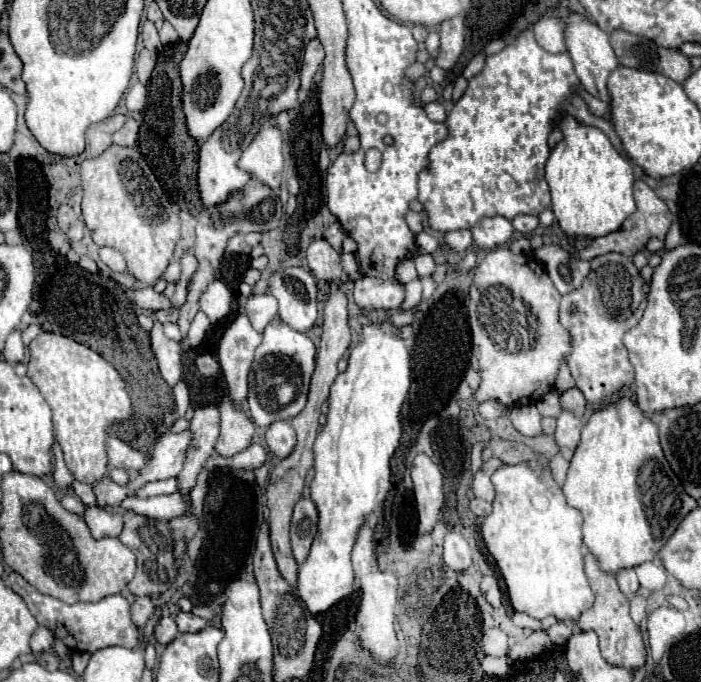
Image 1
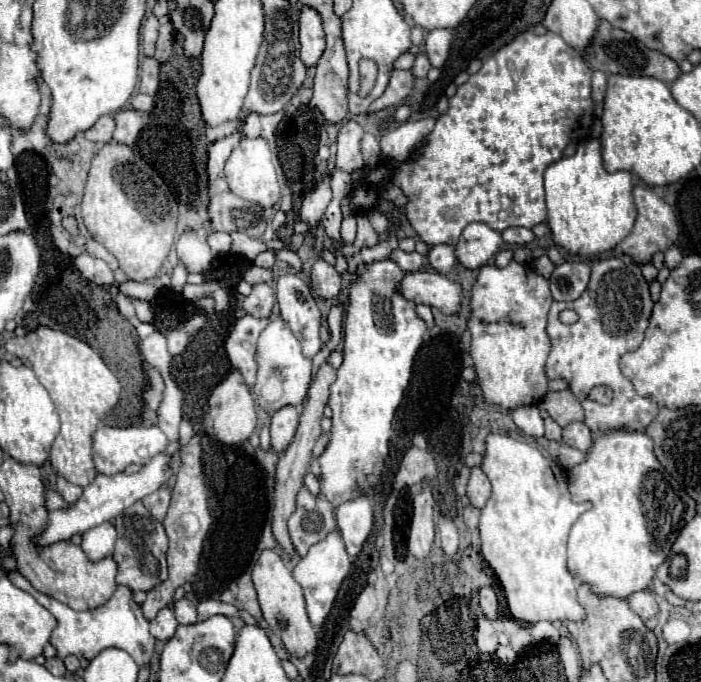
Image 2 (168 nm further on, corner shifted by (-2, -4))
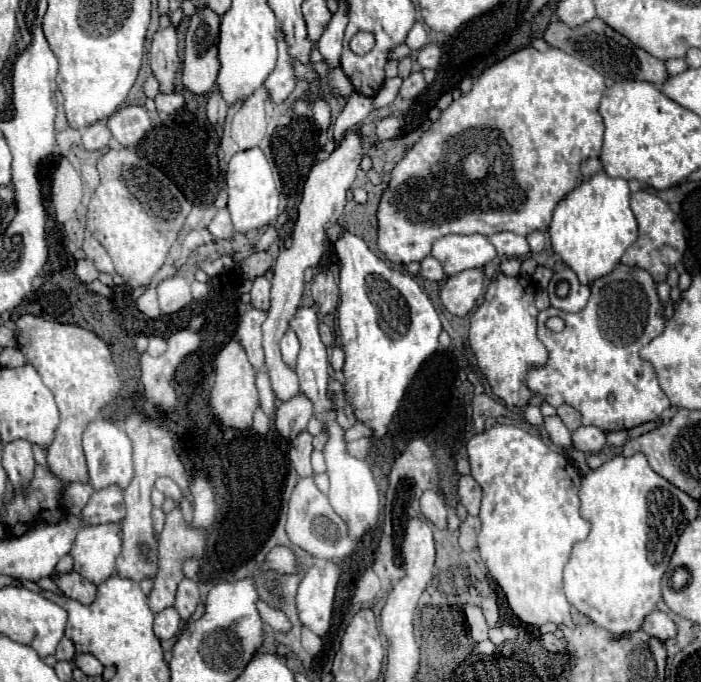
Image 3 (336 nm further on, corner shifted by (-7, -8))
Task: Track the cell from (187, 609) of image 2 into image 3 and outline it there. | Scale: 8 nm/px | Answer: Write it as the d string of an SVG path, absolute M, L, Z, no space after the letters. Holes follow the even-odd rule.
M183 578L179 588L177 588L177 596L175 596L175 608L181 614L183 620L187 620L193 612L195 606L199 604L199 588L197 582L191 578Z

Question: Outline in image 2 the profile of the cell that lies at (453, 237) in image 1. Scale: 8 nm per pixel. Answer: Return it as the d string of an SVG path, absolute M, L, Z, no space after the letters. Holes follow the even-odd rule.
M450 244L432 246L432 250L430 250L430 264L438 272L446 274L456 264L456 250L454 250L454 246L450 246Z

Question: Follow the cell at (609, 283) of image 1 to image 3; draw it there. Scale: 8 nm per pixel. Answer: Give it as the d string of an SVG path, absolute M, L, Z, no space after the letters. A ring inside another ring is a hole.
M619 264L611 274L599 278L591 286L591 298L587 306L577 314L567 314L563 310L547 308L537 316L537 336L545 344L549 358L545 366L529 366L525 384L531 392L543 396L545 402L551 406L569 404L581 412L583 426L597 426L603 432L613 430L629 430L639 424L659 420L659 416L669 408L669 398L659 386L655 368L639 356L639 350L649 344L655 336L659 336L665 328L663 318L663 304L657 296L657 284L653 282L651 274L641 268L631 268ZM551 316L559 316L565 326L561 332L553 332L545 326L545 320ZM609 394L615 394L615 402L607 400Z

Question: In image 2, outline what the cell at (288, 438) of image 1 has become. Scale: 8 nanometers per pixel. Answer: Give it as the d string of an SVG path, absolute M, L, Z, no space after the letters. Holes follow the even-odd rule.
M284 406L282 410L272 414L272 426L270 426L270 438L272 448L276 452L284 452L286 446L292 442L298 428L298 408Z

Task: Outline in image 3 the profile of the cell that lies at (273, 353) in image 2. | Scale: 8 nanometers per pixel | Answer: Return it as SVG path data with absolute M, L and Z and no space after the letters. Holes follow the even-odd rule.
M289 328L283 338L281 338L281 354L283 354L283 362L287 362L291 368L295 368L295 362L297 362L297 354L299 354L299 340L297 336L293 334L293 330Z

